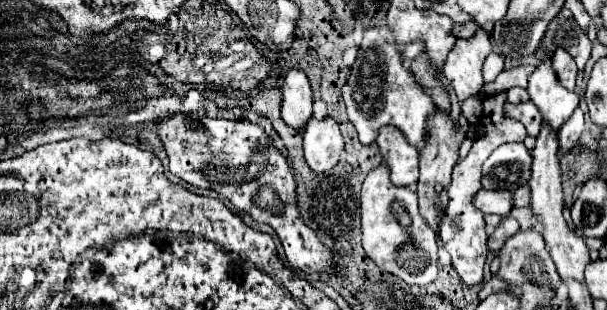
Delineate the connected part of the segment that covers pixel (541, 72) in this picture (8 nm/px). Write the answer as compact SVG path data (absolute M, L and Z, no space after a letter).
M550 53L542 57L536 71L530 75L528 93L530 93L530 99L536 103L536 107L540 109L546 123L550 123L554 129L560 129L560 125L578 107L578 93L566 91L558 83L558 75L552 67Z

